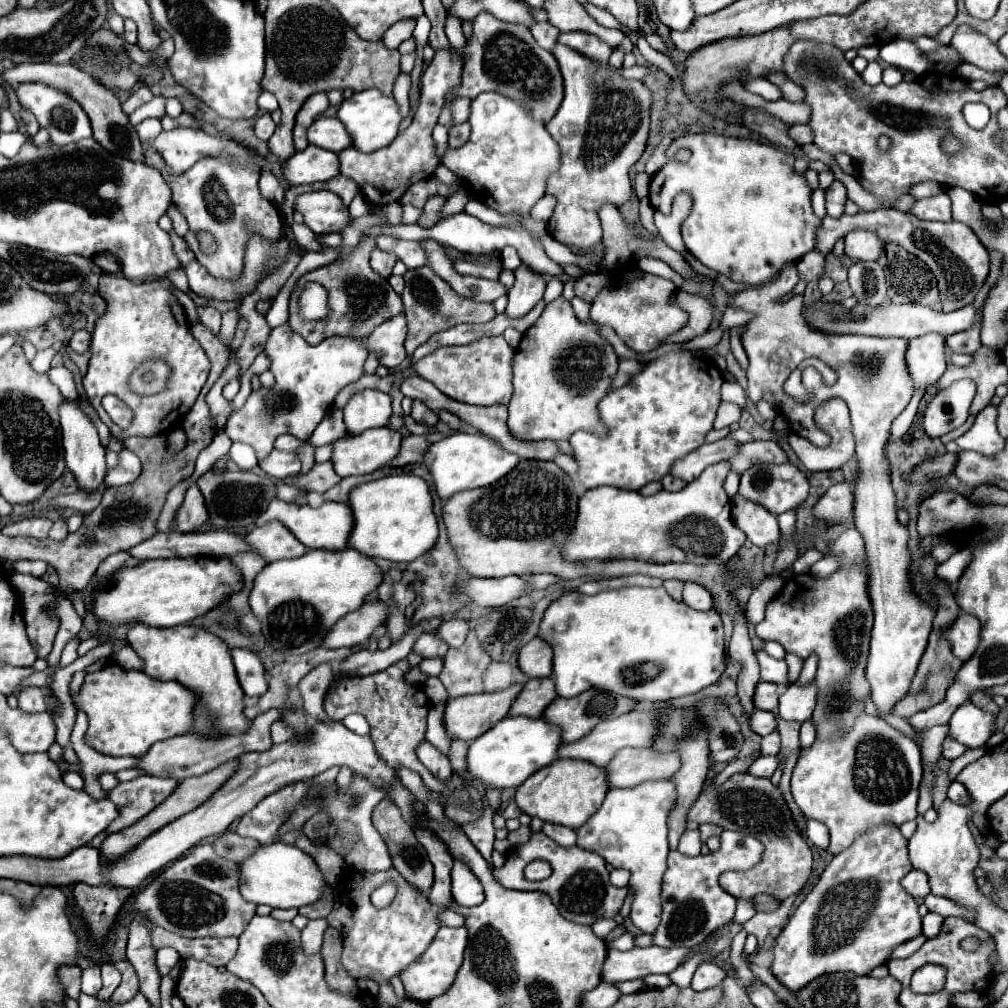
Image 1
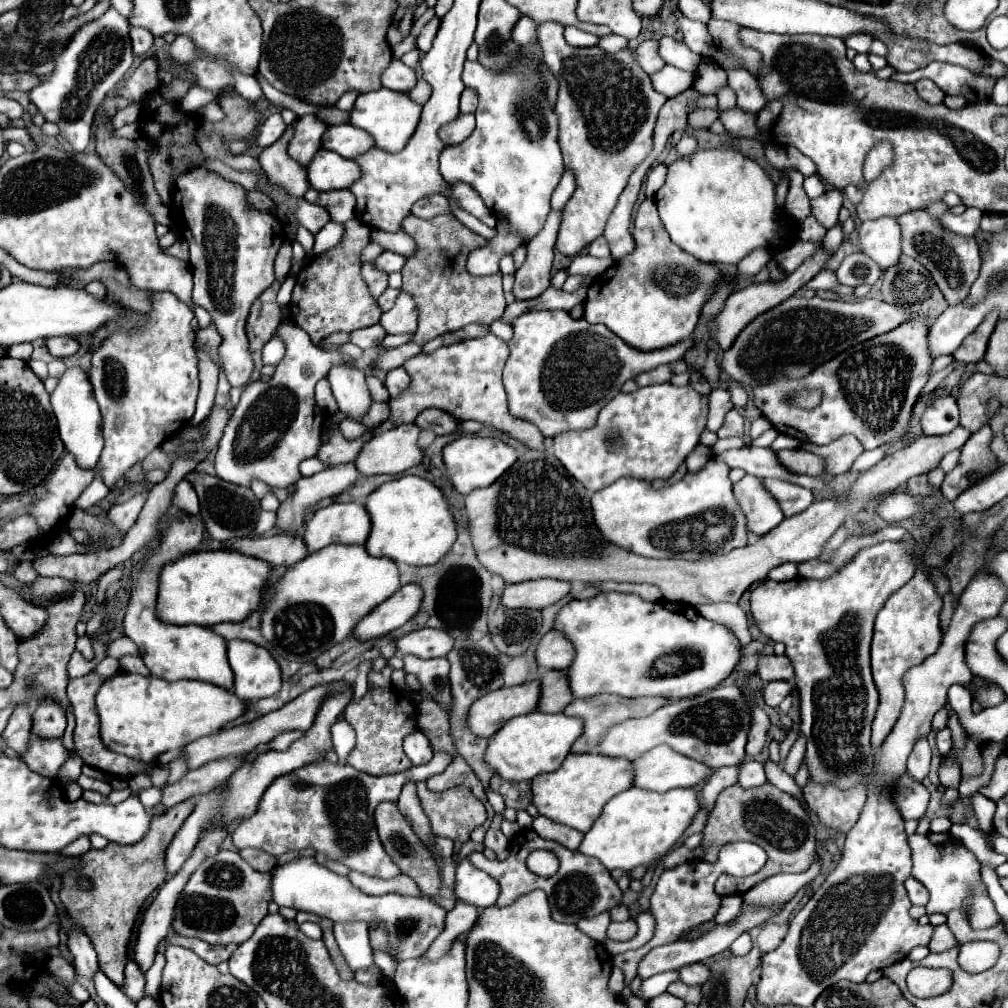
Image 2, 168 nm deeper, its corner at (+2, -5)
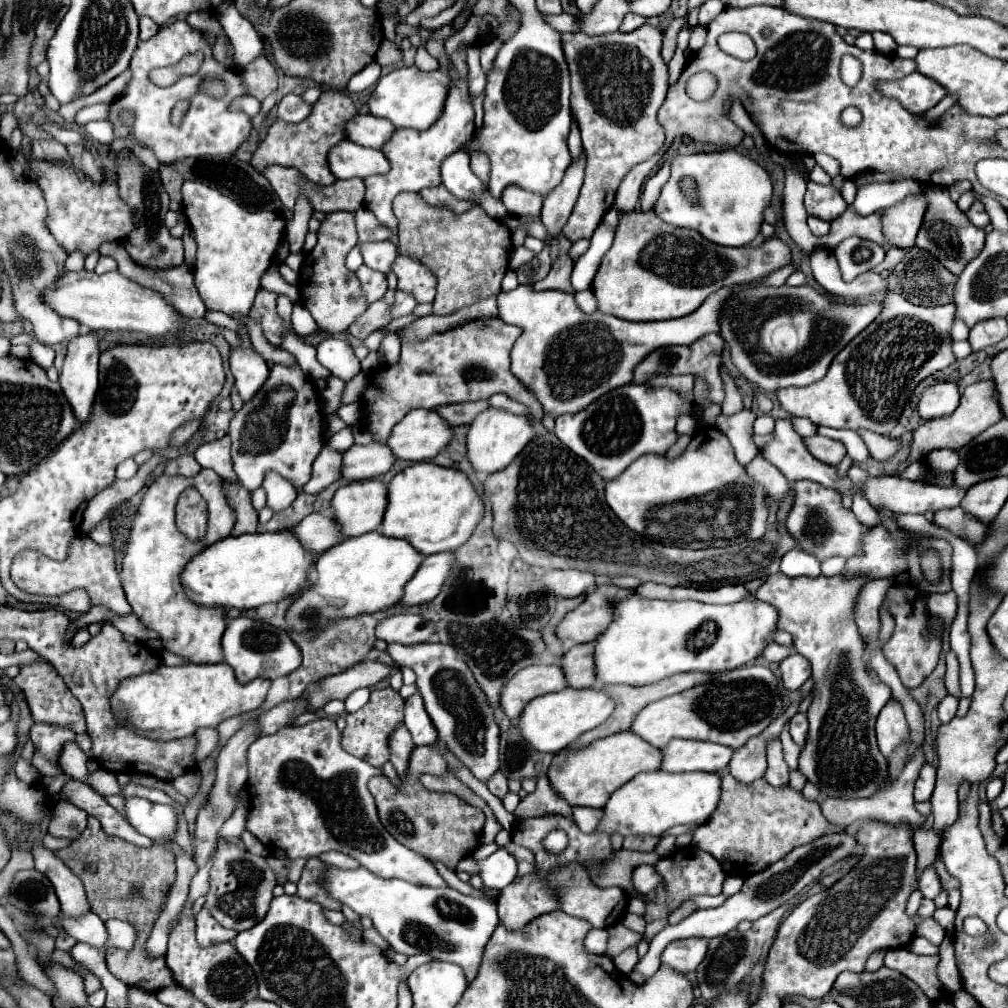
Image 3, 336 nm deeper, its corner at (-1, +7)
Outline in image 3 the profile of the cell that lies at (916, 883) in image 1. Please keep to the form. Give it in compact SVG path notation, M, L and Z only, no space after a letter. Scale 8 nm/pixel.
M927 867L919 873L919 891L923 893L925 899L935 899L941 891L941 881L935 873L933 867Z

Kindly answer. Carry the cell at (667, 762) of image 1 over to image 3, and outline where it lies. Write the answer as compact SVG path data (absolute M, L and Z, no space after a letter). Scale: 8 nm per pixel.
M671 739L665 747L661 747L661 755L661 769L667 773L723 771L733 751L709 741Z

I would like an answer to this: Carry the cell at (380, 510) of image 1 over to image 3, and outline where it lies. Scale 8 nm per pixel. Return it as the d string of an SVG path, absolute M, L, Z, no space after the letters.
M421 461L397 473L387 485L387 511L381 535L411 543L423 557L461 547L483 513L483 501L467 481L465 473Z

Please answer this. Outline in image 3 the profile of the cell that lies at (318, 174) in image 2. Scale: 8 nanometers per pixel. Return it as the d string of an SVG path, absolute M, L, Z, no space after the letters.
M349 139L337 143L329 151L327 161L335 179L351 179L351 177L365 179L367 175L389 171L389 163L381 151L359 147Z

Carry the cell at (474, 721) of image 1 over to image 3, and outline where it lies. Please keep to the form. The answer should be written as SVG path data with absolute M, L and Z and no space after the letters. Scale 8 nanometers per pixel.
M537 665L537 667L525 667L517 671L507 685L501 689L501 709L509 719L515 719L521 715L523 707L541 695L555 693L565 689L563 671L559 671L559 665Z

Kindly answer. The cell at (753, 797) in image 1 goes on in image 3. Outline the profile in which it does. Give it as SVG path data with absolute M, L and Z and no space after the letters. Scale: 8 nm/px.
M723 775L721 797L713 815L693 831L693 845L709 851L723 865L727 875L751 877L757 871L783 859L795 847L807 845L831 829L821 815L817 801L809 801L791 785L773 787L765 779L749 785L739 783L733 775Z

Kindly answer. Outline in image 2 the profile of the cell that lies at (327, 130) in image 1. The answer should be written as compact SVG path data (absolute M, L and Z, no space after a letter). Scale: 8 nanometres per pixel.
M350 123L342 125L330 125L322 137L322 147L328 151L334 151L342 155L344 159L356 159L356 155L362 155L364 151L372 149L372 137L358 127L352 127Z

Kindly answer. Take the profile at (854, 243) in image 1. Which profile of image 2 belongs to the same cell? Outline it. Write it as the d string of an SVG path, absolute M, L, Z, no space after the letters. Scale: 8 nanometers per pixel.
M884 217L884 219L874 219L874 221L862 223L858 245L882 269L888 269L888 267L896 265L902 255L900 239L902 239L902 231L900 231L898 219Z

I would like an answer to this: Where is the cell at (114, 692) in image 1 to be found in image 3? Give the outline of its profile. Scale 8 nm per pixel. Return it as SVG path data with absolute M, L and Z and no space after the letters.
M227 663L163 665L149 673L123 679L111 697L111 709L119 717L119 723L143 731L143 735L149 735L151 739L171 741L191 737L201 727L217 727L223 719L257 709L263 703L269 685L271 681L267 679L255 679L247 685L237 683Z

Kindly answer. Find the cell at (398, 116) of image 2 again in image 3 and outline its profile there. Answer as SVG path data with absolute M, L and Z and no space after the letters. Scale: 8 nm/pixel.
M401 67L393 69L391 73L383 75L373 89L373 95L369 99L369 113L375 117L389 119L399 129L415 129L423 131L431 123L435 123L435 117L441 115L443 99L447 93L447 75L441 71L419 71L417 67Z

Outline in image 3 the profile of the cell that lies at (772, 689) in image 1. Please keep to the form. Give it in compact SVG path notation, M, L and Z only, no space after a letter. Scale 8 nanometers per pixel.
M797 653L783 659L779 663L779 671L781 671L781 683L789 691L797 691L811 677L811 665Z

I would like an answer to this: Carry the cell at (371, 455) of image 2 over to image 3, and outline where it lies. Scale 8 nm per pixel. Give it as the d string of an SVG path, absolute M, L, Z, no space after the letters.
M413 409L393 427L387 447L397 459L425 461L435 457L449 439L451 427L435 411Z

